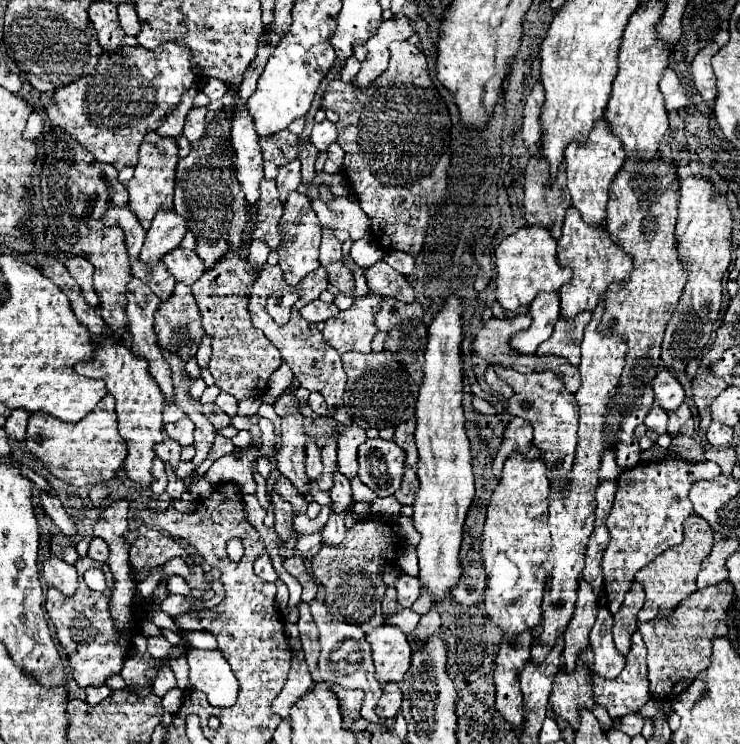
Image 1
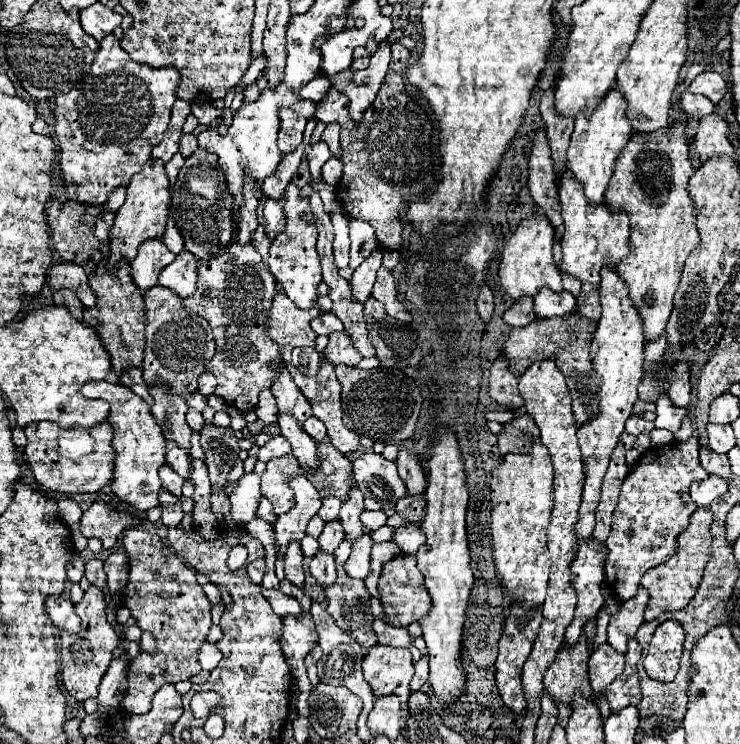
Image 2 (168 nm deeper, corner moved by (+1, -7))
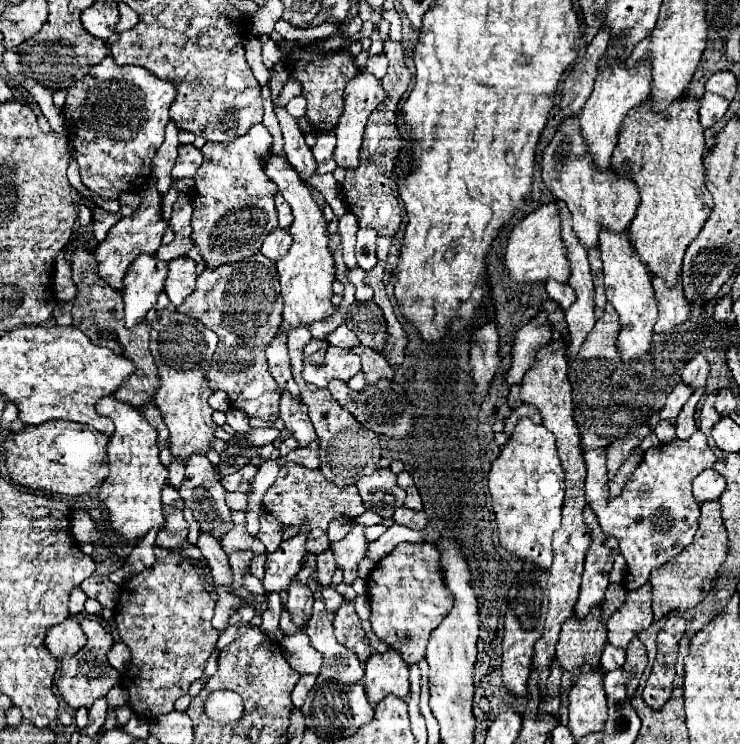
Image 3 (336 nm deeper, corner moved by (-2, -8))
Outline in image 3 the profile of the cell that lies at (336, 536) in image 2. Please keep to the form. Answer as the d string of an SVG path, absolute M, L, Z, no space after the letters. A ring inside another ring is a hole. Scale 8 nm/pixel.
M330 549L316 557L316 571L318 571L316 579L320 585L324 585L324 587L332 585L332 575L336 571L336 565L334 565L334 555Z

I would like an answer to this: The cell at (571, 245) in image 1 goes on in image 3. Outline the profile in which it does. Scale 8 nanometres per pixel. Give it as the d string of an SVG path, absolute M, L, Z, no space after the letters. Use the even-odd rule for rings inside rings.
M566 117L548 143L542 155L542 181L552 191L552 195L566 203L572 213L574 233L586 249L598 247L598 233L602 227L612 231L624 231L636 215L638 207L638 187L630 177L622 177L614 173L612 167L608 171L596 171L592 167L592 159L588 159L588 147L584 147L584 137L580 135L580 117Z

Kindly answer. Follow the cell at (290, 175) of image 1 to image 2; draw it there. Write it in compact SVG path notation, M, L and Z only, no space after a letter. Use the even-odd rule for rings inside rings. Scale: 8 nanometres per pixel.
M267 198L265 202L265 208L263 208L263 214L265 214L265 222L267 222L267 236L269 238L275 238L283 228L285 228L285 214L283 214L283 198L275 200L275 198Z

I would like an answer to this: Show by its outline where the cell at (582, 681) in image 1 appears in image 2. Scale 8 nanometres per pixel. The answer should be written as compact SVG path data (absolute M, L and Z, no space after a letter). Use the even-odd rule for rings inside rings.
M583 634L573 648L563 646L563 650L559 650L555 662L549 666L543 678L545 690L549 692L553 702L571 704L575 692L581 692L585 698L593 696L593 690L589 686L587 660L589 650Z

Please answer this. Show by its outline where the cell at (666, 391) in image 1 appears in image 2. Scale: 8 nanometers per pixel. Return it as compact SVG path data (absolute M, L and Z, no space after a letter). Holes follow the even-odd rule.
M679 362L677 368L673 370L673 376L669 380L669 390L667 390L669 400L675 406L687 408L691 402L691 384L689 384L689 364Z

